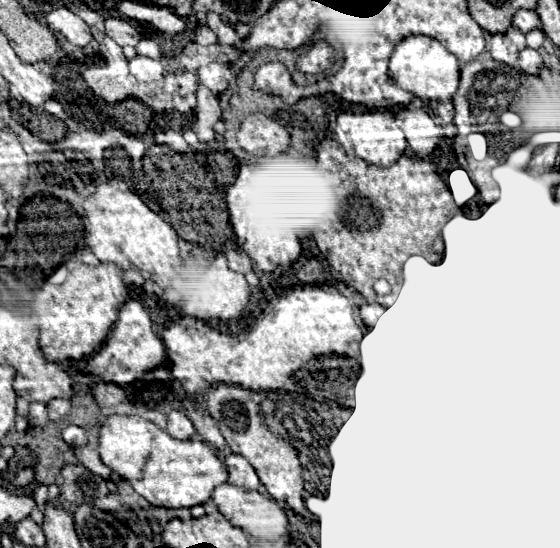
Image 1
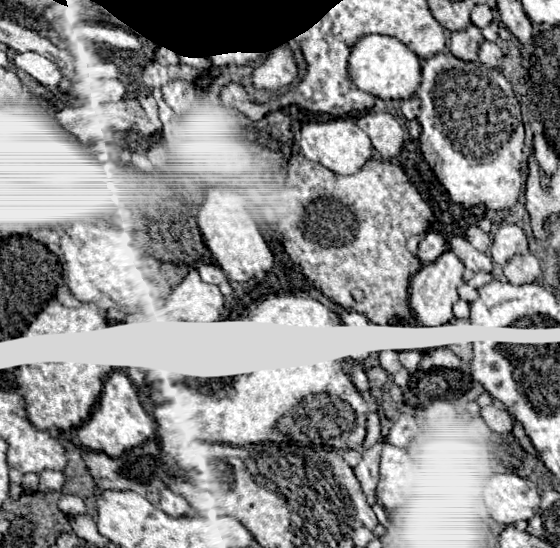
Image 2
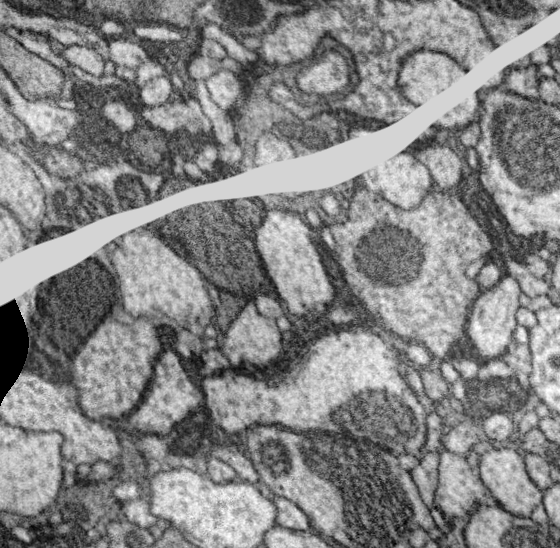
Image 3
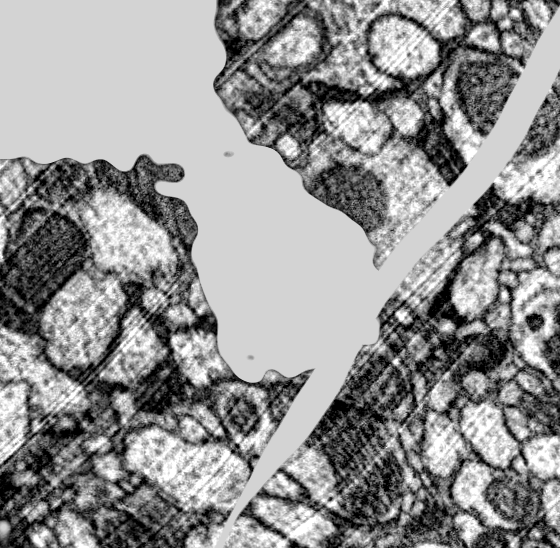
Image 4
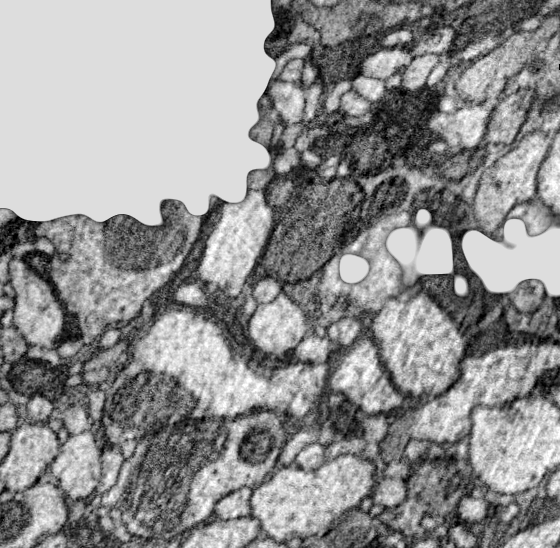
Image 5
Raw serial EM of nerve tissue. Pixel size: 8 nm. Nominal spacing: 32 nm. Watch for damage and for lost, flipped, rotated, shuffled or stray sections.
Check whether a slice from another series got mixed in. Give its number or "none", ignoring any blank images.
none

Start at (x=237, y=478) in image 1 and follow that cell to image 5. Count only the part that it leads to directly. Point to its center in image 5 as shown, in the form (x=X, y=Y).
(x=236, y=505)

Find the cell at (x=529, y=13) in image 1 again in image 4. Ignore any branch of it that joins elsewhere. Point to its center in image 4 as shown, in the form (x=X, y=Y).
(x=499, y=6)

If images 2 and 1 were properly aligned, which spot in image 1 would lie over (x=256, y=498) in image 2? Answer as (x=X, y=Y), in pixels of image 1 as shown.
(x=268, y=445)

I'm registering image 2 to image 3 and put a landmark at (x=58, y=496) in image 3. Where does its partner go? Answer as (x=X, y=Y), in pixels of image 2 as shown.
(x=5, y=505)

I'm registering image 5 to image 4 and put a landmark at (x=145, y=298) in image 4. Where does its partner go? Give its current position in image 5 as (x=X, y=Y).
(x=353, y=326)

